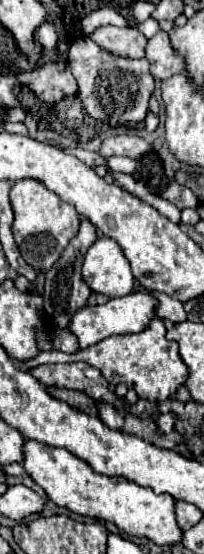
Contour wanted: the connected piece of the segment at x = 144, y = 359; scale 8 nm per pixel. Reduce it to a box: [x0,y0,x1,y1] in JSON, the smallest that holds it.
[20,318,188,400]

